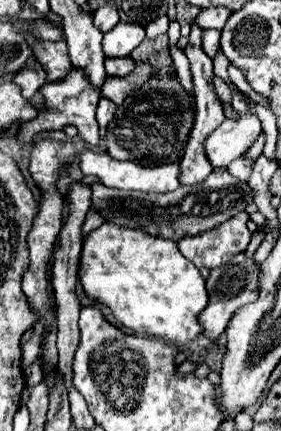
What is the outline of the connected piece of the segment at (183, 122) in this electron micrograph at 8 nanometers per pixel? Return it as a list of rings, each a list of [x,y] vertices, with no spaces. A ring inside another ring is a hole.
[[[159,36],[155,40],[145,38],[139,48],[131,52],[135,62],[147,62],[155,68],[155,76],[143,84],[137,92],[133,92],[125,102],[117,108],[115,118],[107,126],[107,152],[117,160],[131,160],[141,166],[155,164],[171,164],[177,160],[181,142],[193,128],[193,106],[191,96],[179,84],[179,78],[169,78],[167,70],[171,66],[167,36]]]

